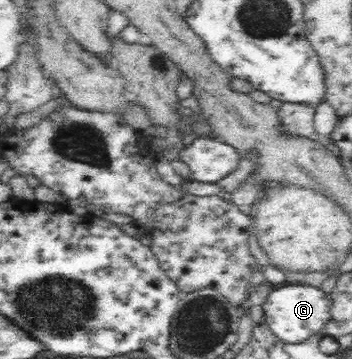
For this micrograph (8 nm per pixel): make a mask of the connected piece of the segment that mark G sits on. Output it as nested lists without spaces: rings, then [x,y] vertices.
[[[294,283],[285,286],[279,285],[278,287],[271,289],[267,300],[261,304],[270,329],[272,329],[272,331],[286,343],[300,343],[306,341],[309,337],[320,333],[333,316],[333,299],[329,294],[320,289],[320,286],[314,287],[309,284]]]

